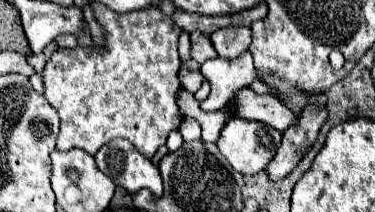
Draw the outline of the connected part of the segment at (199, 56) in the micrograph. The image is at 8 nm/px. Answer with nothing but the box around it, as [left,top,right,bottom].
[190,31,218,63]

